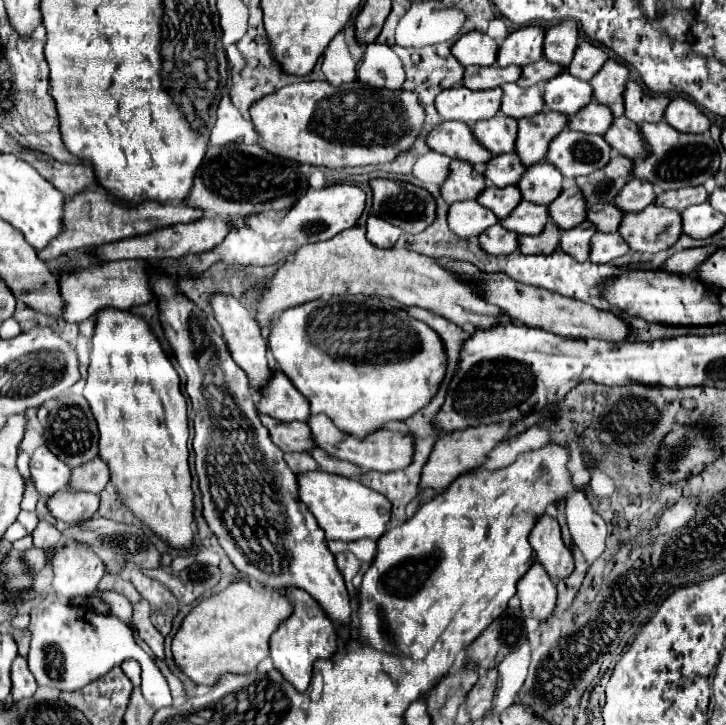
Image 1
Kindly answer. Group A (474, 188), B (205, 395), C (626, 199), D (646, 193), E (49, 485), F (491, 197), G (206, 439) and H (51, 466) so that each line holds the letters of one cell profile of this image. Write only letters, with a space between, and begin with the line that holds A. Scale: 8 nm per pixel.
A
B G
C D
E H
F

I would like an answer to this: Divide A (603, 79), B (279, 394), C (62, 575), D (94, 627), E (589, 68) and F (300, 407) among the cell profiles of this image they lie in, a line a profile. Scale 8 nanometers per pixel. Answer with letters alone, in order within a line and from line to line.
A
B F
C
D
E

